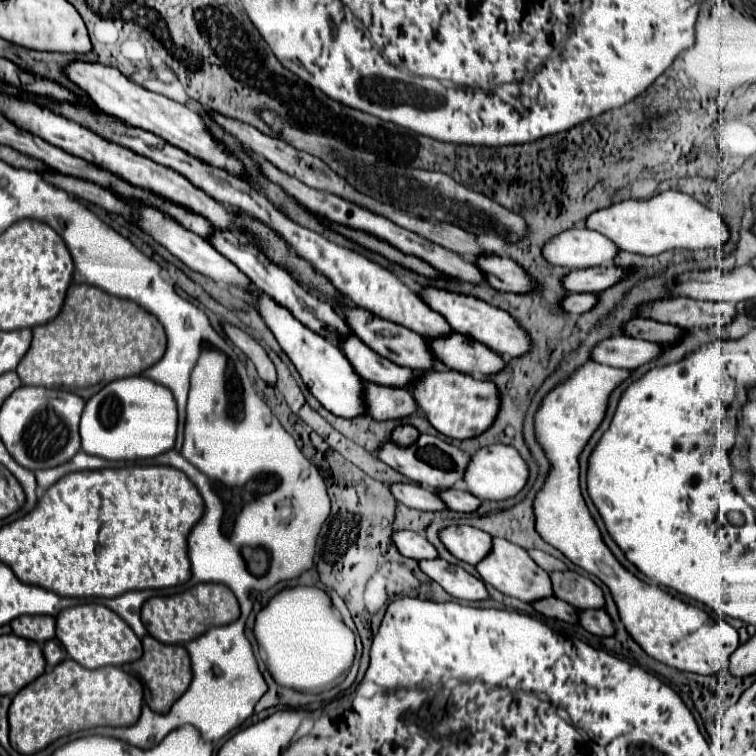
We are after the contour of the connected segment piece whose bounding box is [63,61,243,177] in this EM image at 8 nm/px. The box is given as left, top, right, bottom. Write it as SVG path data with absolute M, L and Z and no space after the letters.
M71 61L63 67L63 73L69 77L71 83L75 83L79 89L83 89L89 99L93 101L93 105L103 111L103 113L109 113L109 115L115 115L119 117L121 121L125 121L127 125L131 127L139 127L139 129L145 129L145 131L151 131L155 135L159 135L161 139L165 139L167 143L187 151L189 155L193 157L199 157L211 165L217 165L237 177L241 177L243 173L243 165L231 157L223 145L219 145L211 135L209 131L205 129L205 125L201 123L201 117L199 113L191 111L189 107L169 99L169 97L163 97L159 93L153 93L153 91L147 91L143 89L141 85L133 83L131 79L127 79L119 69L115 67L107 67L107 65L101 65L101 63L87 63L87 61Z

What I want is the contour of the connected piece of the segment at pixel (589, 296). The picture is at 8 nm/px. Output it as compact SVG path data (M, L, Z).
M571 293L569 297L565 297L563 301L563 309L567 313L575 313L575 315L581 315L581 313L587 313L591 311L599 301L599 295L597 293Z

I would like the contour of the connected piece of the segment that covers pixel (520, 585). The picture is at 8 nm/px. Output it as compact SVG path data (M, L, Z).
M493 539L493 549L491 553L477 565L477 571L481 575L481 579L489 585L493 585L495 589L499 589L501 593L515 597L519 601L525 603L533 603L541 597L549 597L553 595L553 585L549 579L549 573L543 571L541 567L537 567L537 563L529 557L529 553L505 539Z

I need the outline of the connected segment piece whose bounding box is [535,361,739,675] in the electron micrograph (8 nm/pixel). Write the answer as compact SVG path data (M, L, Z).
M589 361L543 399L535 415L535 429L539 443L547 451L547 457L553 465L553 471L535 499L537 531L567 559L597 575L611 589L625 629L647 655L679 671L715 675L729 665L731 653L739 647L737 631L727 621L713 619L703 609L669 595L663 587L649 585L629 573L605 545L601 531L581 495L579 455L605 419L611 393L629 377L631 371L627 369Z

